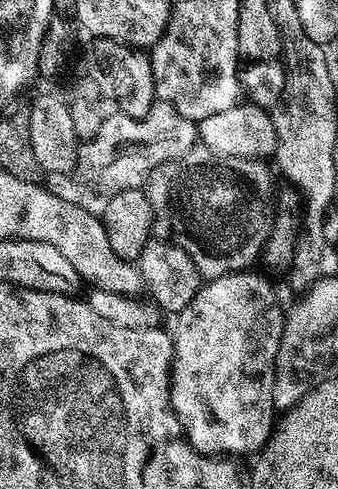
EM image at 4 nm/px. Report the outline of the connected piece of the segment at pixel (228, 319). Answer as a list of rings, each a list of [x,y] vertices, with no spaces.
[[[246,269],[243,271],[236,271],[230,275],[220,275],[217,279],[211,279],[202,282],[201,288],[195,293],[195,297],[191,297],[191,305],[187,305],[187,309],[176,312],[175,319],[177,319],[177,328],[172,328],[171,334],[173,336],[173,365],[171,368],[171,374],[169,377],[169,405],[173,408],[175,414],[177,414],[177,420],[181,426],[182,431],[185,432],[185,437],[188,439],[189,444],[196,451],[200,451],[202,455],[210,457],[233,457],[229,455],[249,455],[252,456],[254,453],[261,450],[265,446],[266,441],[269,439],[269,434],[273,432],[275,426],[275,408],[273,405],[273,382],[275,381],[275,357],[277,356],[277,350],[279,349],[279,341],[281,340],[281,334],[283,333],[283,325],[285,324],[285,311],[283,310],[283,303],[277,300],[277,291],[264,279],[261,275],[256,275],[256,270]]]

